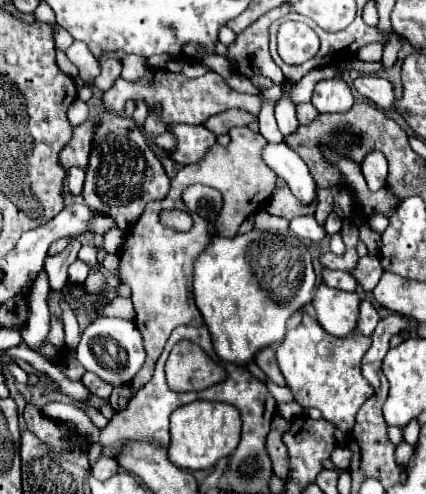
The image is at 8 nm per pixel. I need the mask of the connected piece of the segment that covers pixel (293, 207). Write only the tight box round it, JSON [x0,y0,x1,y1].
[264,187,318,219]

